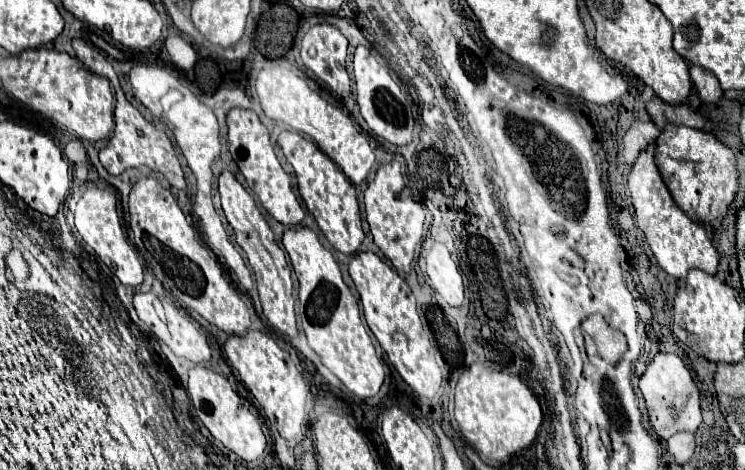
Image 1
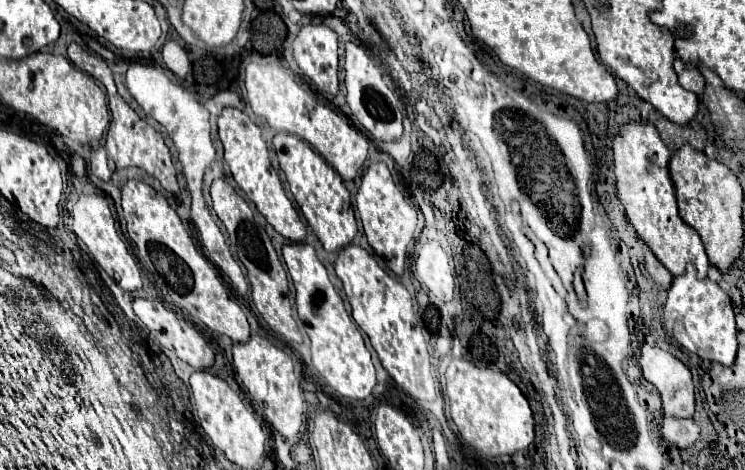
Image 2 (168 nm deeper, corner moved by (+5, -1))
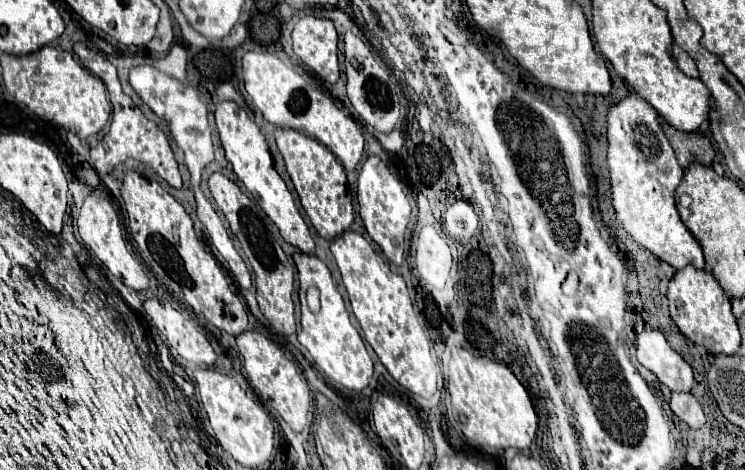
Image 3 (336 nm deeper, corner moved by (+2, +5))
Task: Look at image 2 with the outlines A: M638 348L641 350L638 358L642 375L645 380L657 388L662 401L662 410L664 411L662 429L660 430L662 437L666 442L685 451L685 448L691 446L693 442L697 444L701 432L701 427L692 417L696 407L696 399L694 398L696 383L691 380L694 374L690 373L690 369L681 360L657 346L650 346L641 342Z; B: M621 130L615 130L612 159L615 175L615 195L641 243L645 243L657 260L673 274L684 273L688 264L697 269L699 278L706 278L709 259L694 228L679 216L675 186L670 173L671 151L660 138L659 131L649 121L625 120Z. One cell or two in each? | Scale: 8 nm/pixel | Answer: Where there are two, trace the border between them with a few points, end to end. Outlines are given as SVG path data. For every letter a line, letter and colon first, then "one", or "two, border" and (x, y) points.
A: two, border (664, 417), (678, 416), (692, 417)
B: one

